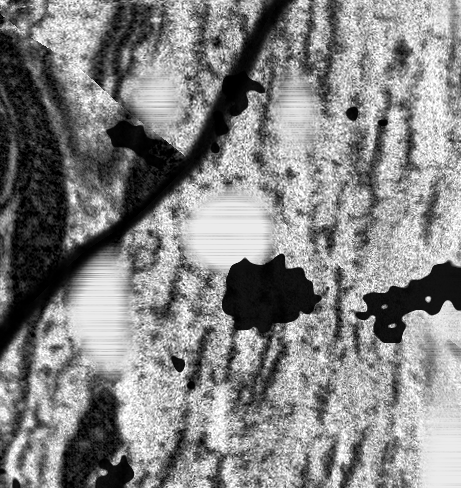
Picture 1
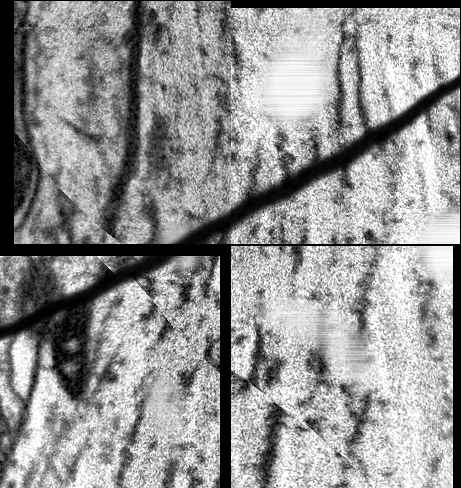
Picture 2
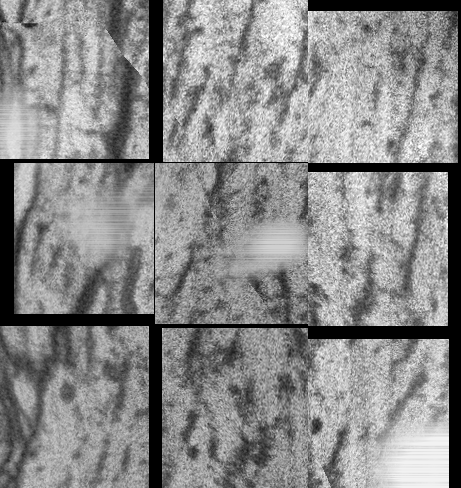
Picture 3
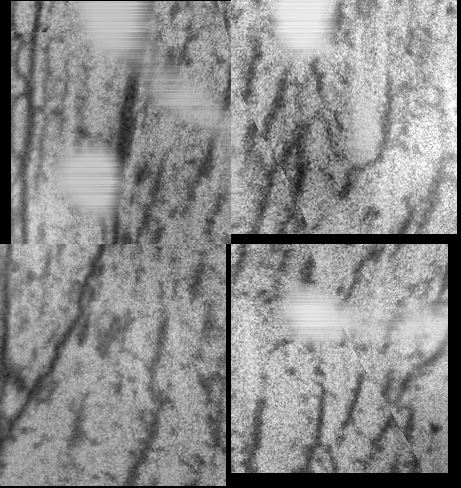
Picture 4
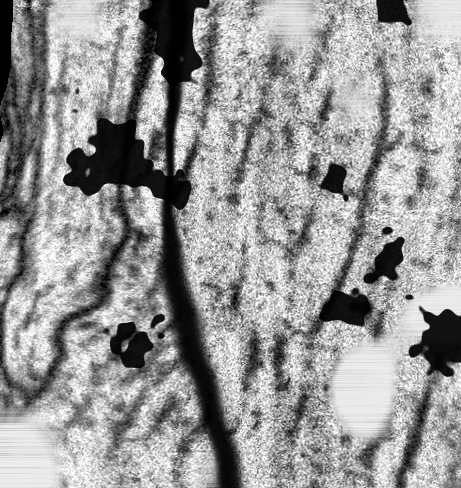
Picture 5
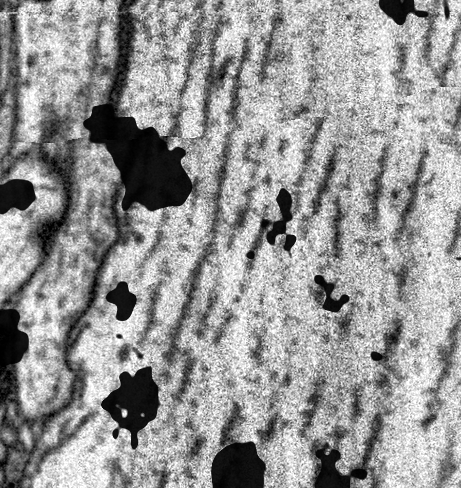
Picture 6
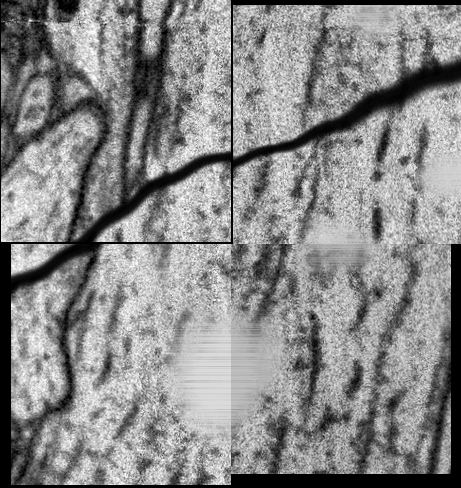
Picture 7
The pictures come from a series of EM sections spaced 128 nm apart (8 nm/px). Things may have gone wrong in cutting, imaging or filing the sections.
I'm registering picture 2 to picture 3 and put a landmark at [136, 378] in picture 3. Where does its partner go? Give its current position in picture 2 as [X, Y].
[134, 371]

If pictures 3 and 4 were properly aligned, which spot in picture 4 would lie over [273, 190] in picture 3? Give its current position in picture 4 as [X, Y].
[291, 210]

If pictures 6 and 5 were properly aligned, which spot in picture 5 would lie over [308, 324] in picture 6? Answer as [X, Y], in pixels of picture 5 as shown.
[272, 328]

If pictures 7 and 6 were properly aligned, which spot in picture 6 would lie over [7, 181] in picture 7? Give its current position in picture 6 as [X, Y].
[12, 171]

